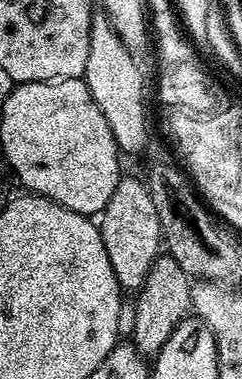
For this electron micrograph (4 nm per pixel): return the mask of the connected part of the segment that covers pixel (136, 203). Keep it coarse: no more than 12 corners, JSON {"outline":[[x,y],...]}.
{"outline":[[121,176],[98,224],[123,290],[162,249],[145,182]]}

